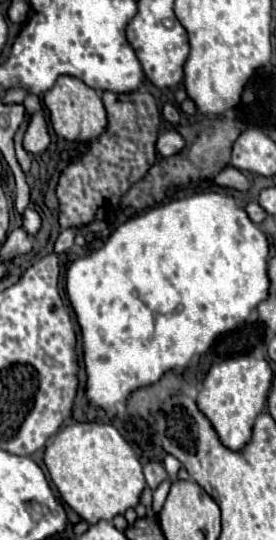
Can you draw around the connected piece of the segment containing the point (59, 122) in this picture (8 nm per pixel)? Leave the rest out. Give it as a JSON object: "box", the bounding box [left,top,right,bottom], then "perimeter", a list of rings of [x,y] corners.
{"box":[44,76,106,142],"perimeter":[[[60,76],[52,86],[52,90],[44,94],[44,106],[50,114],[54,132],[64,140],[90,142],[96,140],[106,130],[106,110],[102,98],[96,94],[96,90],[92,90],[74,76]]]}

